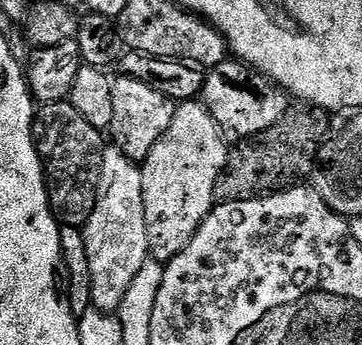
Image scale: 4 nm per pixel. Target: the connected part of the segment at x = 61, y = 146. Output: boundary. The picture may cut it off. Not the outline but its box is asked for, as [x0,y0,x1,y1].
[34,102,108,228]

